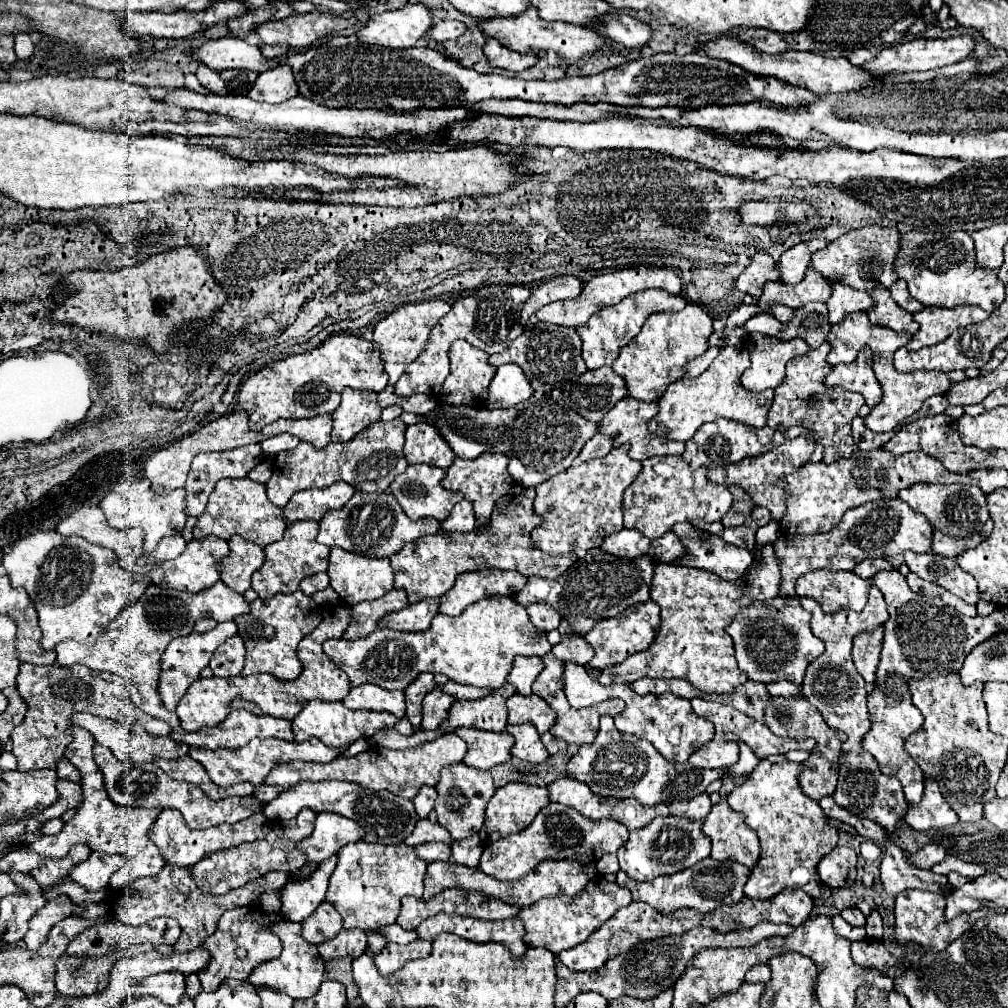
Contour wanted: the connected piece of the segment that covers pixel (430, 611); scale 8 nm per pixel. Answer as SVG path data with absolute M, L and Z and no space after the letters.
M425 599L409 605L407 609L385 615L379 621L379 627L395 629L395 631L425 631L431 627L431 619L439 613L439 599Z

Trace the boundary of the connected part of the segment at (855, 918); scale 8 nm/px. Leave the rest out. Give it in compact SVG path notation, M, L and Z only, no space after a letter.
M847 907L841 911L840 915L855 927L863 927L865 925L865 915L857 907Z

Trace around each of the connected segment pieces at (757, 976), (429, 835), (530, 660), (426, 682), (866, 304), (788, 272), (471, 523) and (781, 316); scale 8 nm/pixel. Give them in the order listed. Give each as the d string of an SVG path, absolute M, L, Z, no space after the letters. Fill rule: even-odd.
M761 963L761 965L755 965L753 969L749 969L745 981L765 981L767 983L769 979L771 979L771 971L765 963Z
M419 819L417 825L415 825L415 829L413 829L413 833L405 839L405 843L411 845L411 847L417 847L417 845L429 843L429 841L445 841L445 843L451 843L451 835L441 825L431 823L429 819Z
M515 657L507 683L515 685L521 695L531 695L531 685L541 673L541 669L543 669L541 657Z
M421 673L407 689L405 689L405 697L407 697L407 719L411 721L411 725L415 729L421 729L421 703L423 697L435 689L435 679L431 673Z
M835 283L833 293L827 301L827 309L829 309L829 321L839 323L847 313L873 309L873 299L869 297L867 291L857 291L841 283Z
M817 238L787 249L781 255L779 263L777 263L777 269L781 271L781 281L783 283L797 283L797 281L801 281L805 277L805 271L811 267L811 255L813 252L824 249L826 246L826 240Z
M463 499L453 507L451 517L441 523L443 531L469 531L471 527L475 527L475 513L473 513L473 505L471 501Z
M773 303L769 309L767 309L767 313L771 313L775 319L779 319L779 321L789 321L789 317L793 317L793 309L789 309L789 307L783 307L783 305L779 305L779 303Z

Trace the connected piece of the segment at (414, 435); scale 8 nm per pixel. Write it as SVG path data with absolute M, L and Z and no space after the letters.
M417 423L409 425L405 431L405 457L409 463L427 463L447 469L453 463L455 453L433 425Z

